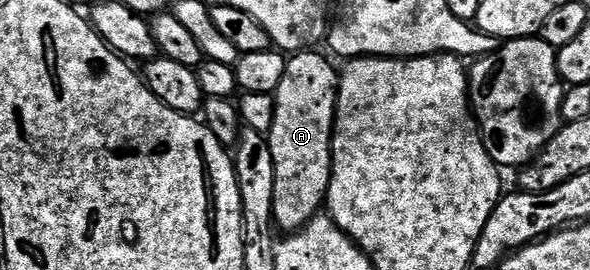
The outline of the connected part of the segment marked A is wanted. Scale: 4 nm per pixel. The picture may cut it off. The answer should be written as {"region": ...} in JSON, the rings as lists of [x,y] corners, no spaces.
{"region":[[[304,51],[290,58],[285,67],[285,79],[275,88],[275,114],[269,134],[275,168],[273,207],[275,223],[280,230],[298,231],[324,208],[327,188],[331,182],[331,134],[335,132],[335,106],[339,104],[340,74],[319,51]]]}

